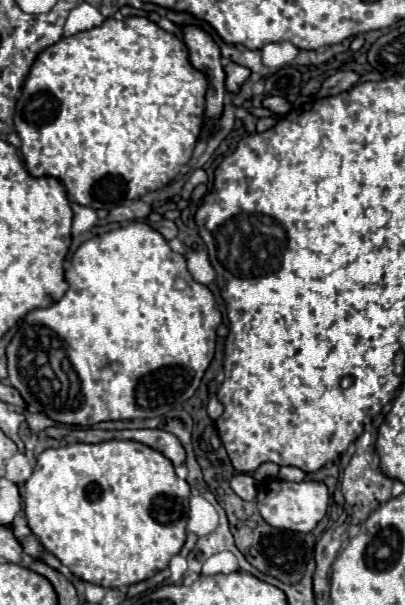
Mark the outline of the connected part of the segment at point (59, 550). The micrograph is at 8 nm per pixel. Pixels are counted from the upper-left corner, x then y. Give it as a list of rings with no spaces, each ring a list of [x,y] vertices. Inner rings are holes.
[[[113,439],[97,445],[73,443],[59,449],[45,449],[25,483],[23,503],[29,529],[75,577],[105,589],[119,589],[163,571],[169,559],[181,551],[189,517],[189,497],[189,483],[175,475],[173,463],[165,455],[137,441]]]

